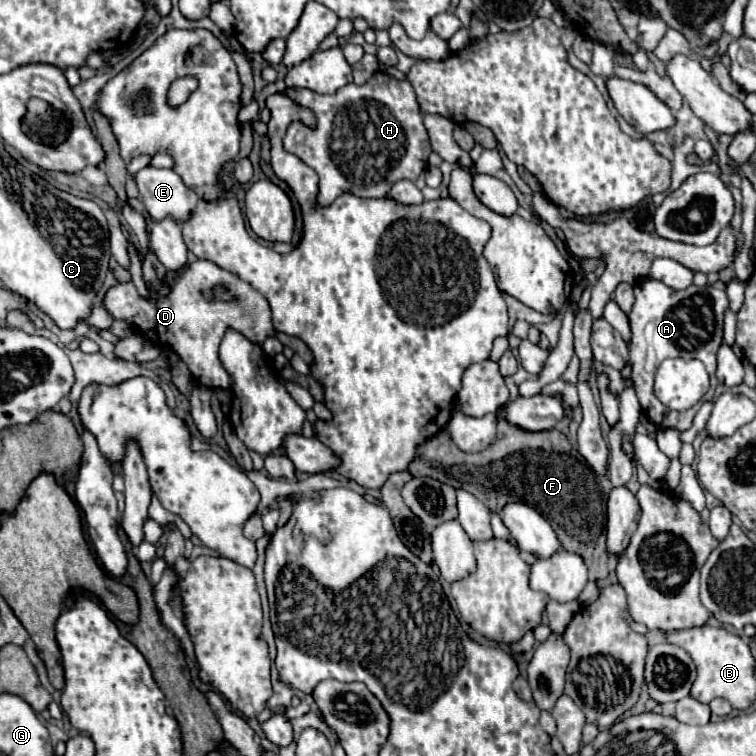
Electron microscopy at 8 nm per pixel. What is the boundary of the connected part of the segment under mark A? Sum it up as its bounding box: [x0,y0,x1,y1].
[629,278,729,430]

